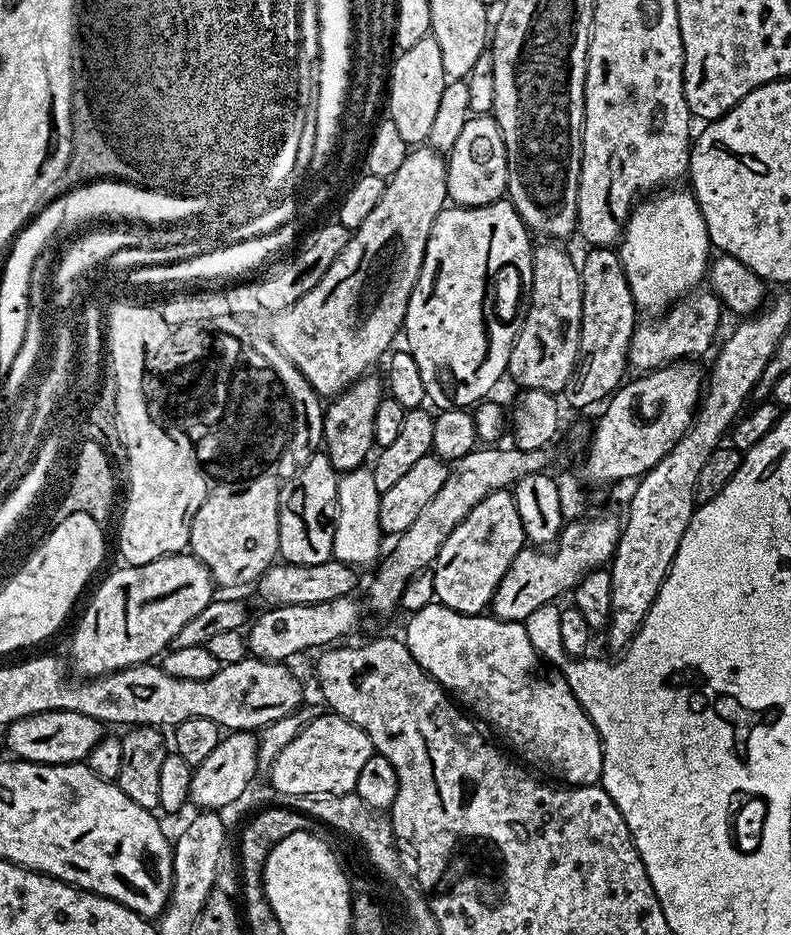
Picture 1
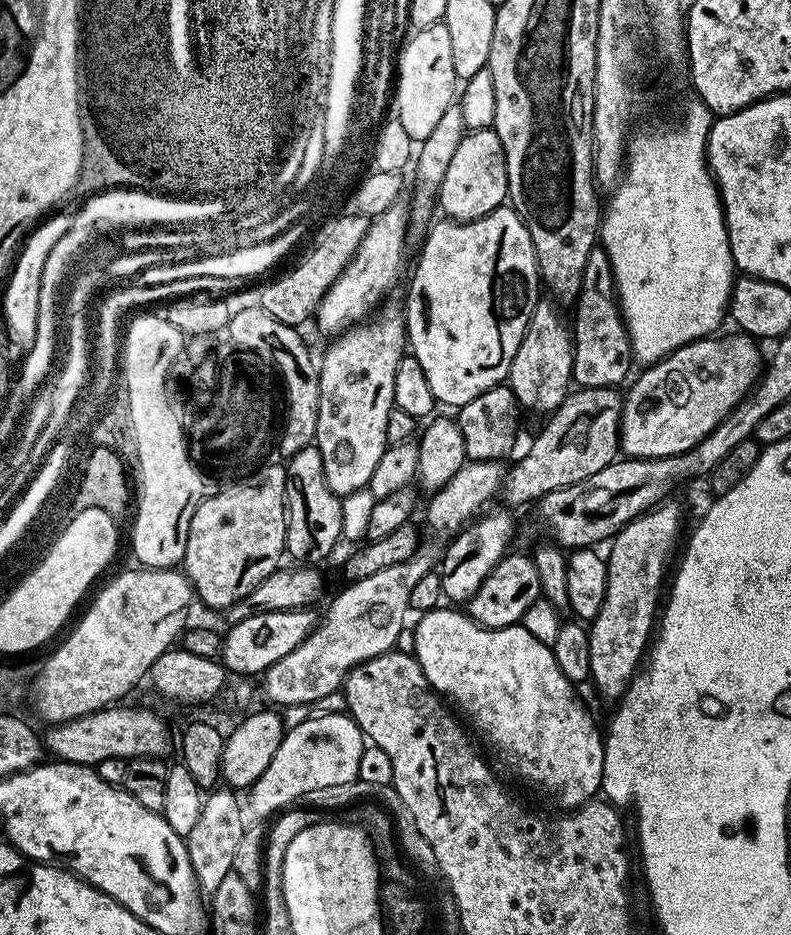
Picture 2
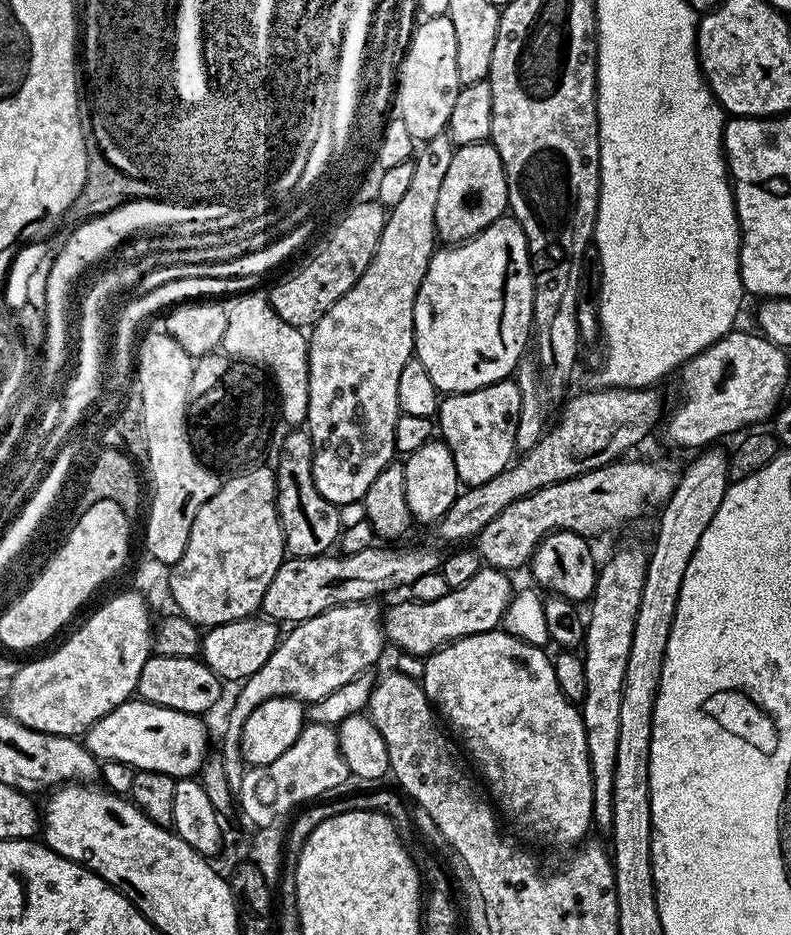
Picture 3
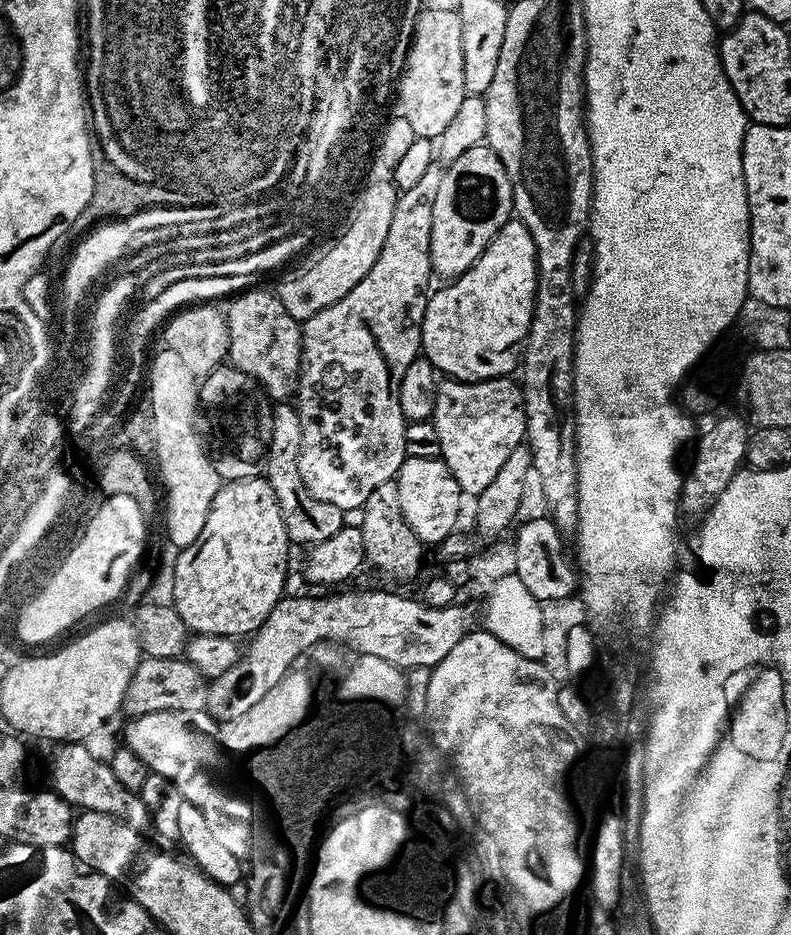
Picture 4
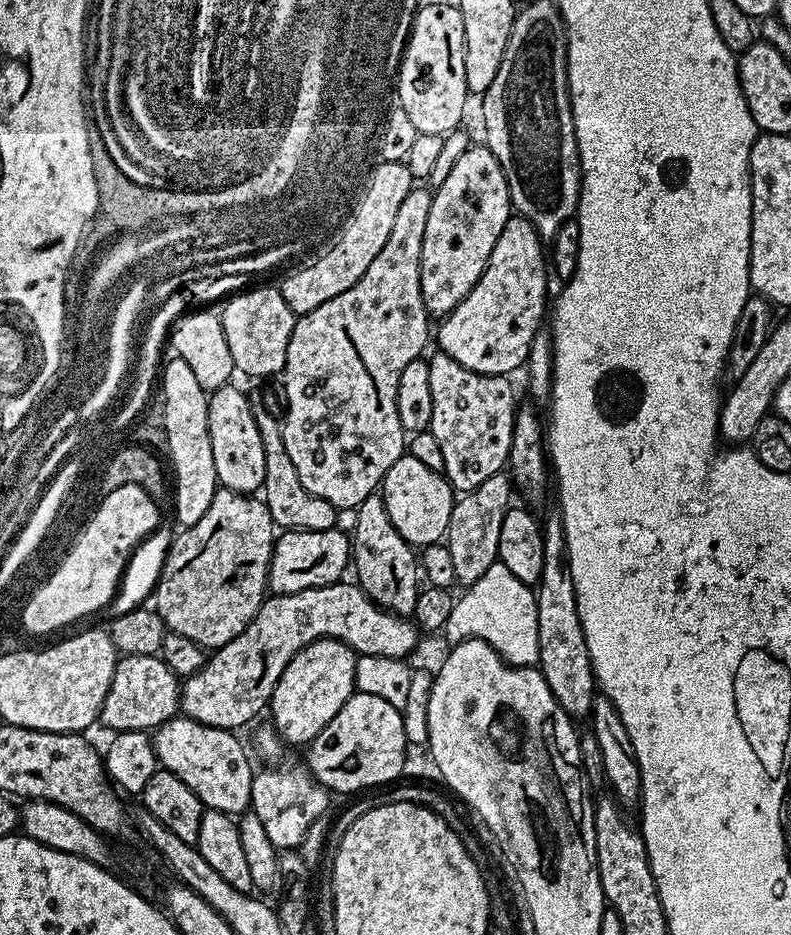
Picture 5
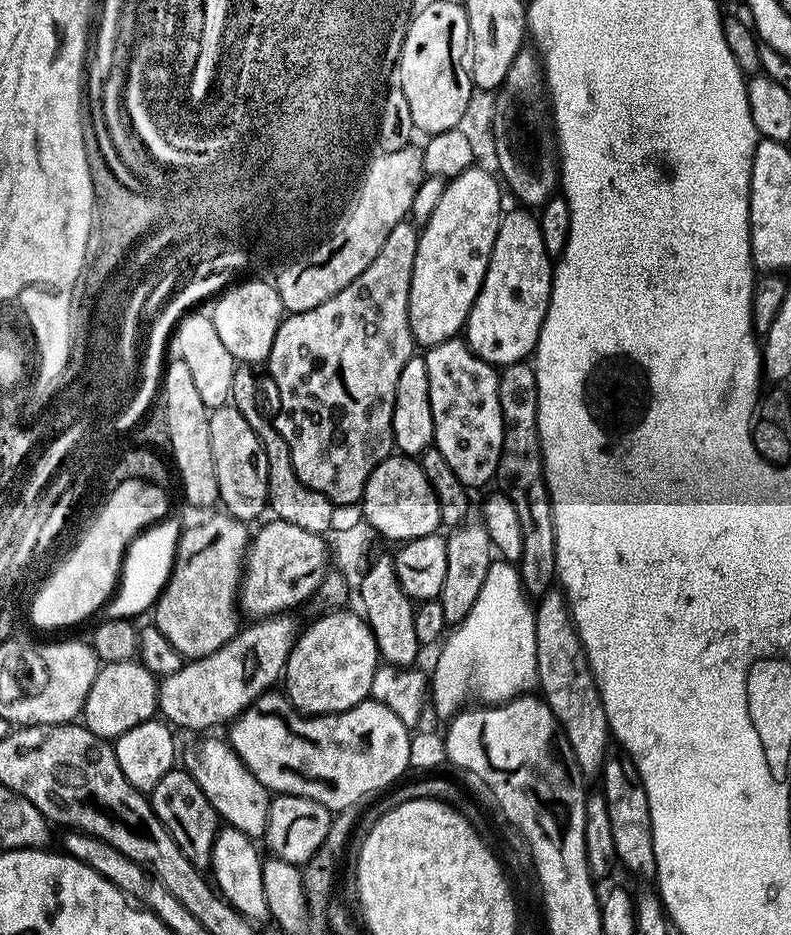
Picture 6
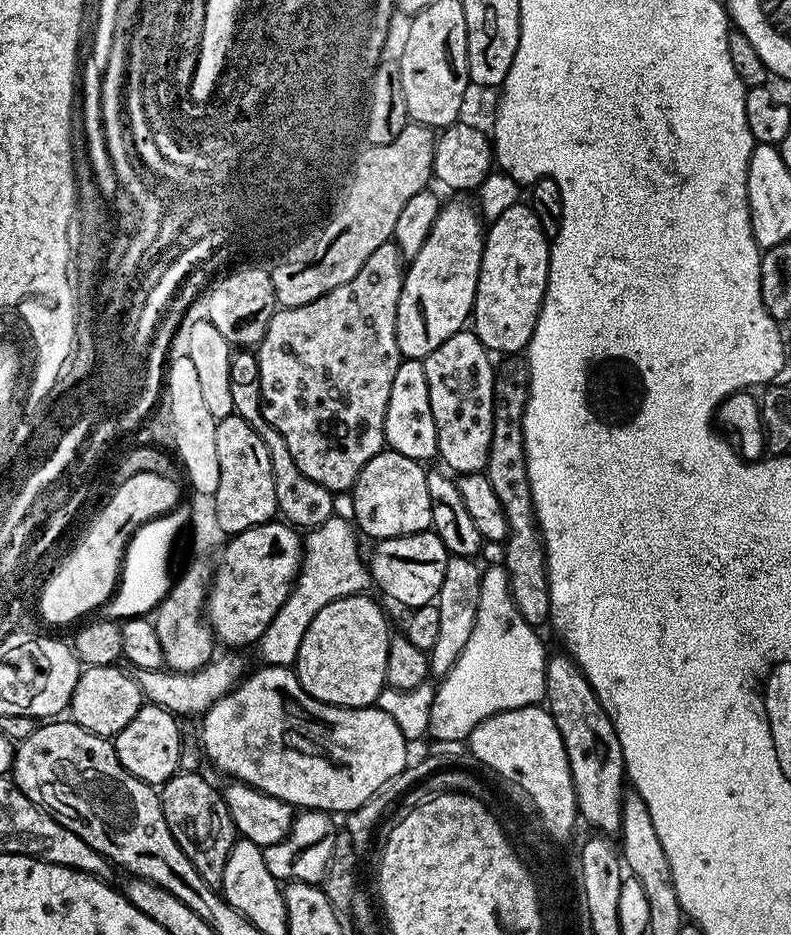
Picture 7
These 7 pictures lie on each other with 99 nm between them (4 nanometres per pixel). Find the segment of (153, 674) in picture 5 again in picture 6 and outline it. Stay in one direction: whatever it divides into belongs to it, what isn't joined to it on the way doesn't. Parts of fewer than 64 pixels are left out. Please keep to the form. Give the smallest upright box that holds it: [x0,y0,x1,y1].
[82,660,158,741]

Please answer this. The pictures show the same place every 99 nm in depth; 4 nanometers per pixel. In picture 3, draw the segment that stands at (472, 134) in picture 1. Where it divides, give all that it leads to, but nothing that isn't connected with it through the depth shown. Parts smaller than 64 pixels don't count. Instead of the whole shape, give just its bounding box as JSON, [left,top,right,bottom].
[434,142,508,246]

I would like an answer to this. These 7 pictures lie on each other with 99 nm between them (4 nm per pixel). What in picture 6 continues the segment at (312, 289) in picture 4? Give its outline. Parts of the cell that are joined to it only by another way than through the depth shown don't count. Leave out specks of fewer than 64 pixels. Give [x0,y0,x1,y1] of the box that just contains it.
[274,147,426,313]

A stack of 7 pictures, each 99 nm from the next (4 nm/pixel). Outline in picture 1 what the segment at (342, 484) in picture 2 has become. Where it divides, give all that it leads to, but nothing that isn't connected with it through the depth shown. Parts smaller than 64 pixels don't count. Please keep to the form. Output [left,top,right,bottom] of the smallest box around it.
[322,375,386,474]

